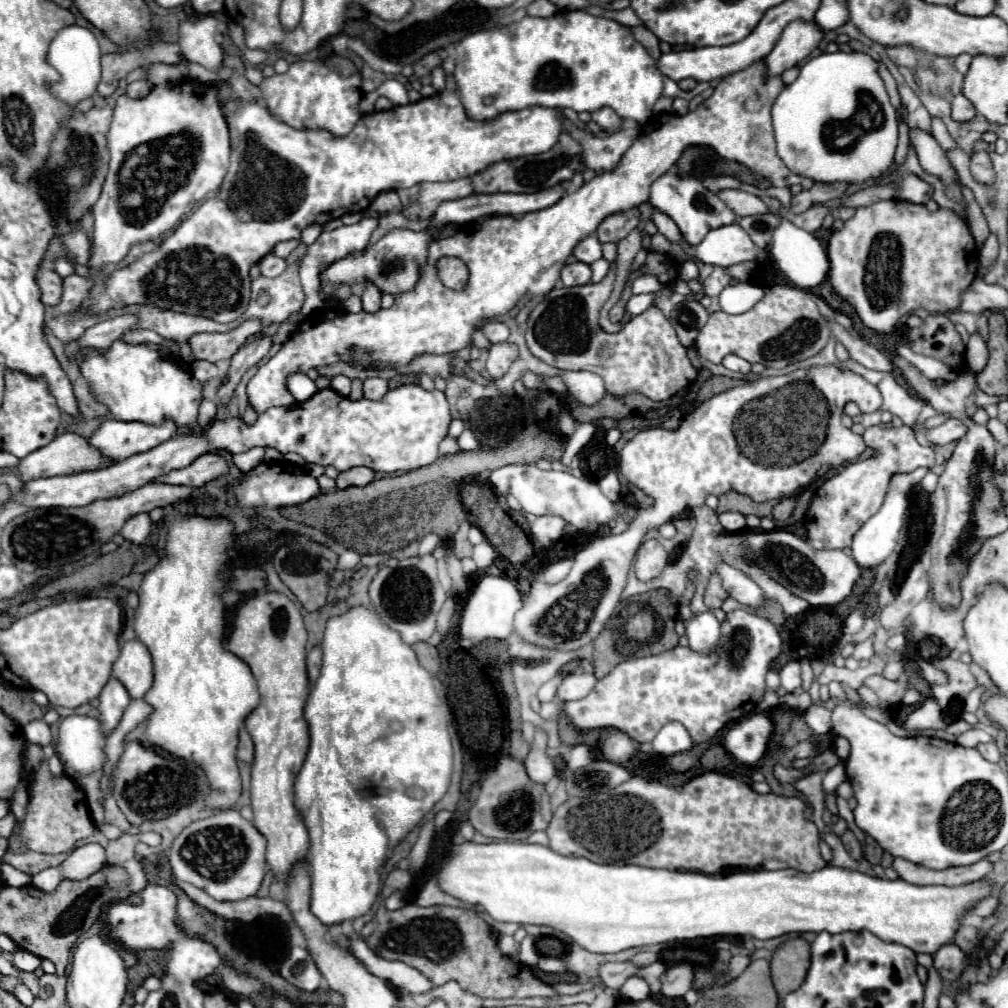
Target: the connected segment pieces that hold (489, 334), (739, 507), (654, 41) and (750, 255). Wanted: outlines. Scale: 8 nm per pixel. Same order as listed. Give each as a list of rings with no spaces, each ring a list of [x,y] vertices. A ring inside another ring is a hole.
[[[484,322],[480,330],[492,344],[508,340],[508,326],[504,322]]]
[[[726,492],[720,496],[720,504],[716,508],[716,514],[722,514],[726,510],[732,512],[740,512],[740,514],[758,514],[758,516],[766,516],[762,514],[762,504],[754,504],[748,496],[742,496],[738,492]]]
[[[632,28],[632,32],[634,32],[634,38],[650,52],[650,56],[654,58],[654,60],[658,60],[660,58],[660,40],[648,30],[648,28]]]
[[[726,224],[720,228],[714,228],[706,234],[706,238],[694,246],[684,250],[692,258],[698,258],[700,262],[712,264],[712,266],[734,266],[746,260],[758,260],[766,254],[766,250],[754,248],[754,242],[738,224]]]

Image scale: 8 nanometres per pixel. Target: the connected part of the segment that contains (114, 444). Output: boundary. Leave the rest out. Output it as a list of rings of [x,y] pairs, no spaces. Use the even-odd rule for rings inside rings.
[[[104,420],[98,432],[90,438],[90,442],[106,458],[120,462],[166,442],[176,432],[178,432],[178,426],[174,420],[164,420],[160,426],[152,426],[144,422]]]

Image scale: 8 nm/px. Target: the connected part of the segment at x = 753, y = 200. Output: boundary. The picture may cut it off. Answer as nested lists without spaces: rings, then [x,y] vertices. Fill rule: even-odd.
[[[720,190],[718,198],[736,214],[736,216],[752,216],[768,212],[766,204],[758,196],[752,196],[742,190]]]

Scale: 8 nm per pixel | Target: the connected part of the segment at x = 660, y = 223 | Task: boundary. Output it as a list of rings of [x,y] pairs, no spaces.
[[[654,208],[652,220],[654,220],[654,224],[656,224],[658,232],[660,232],[660,234],[664,234],[670,242],[680,242],[680,230],[678,230],[676,222],[674,222],[668,214],[664,214],[664,212],[660,212],[660,210],[656,210],[656,208]]]

